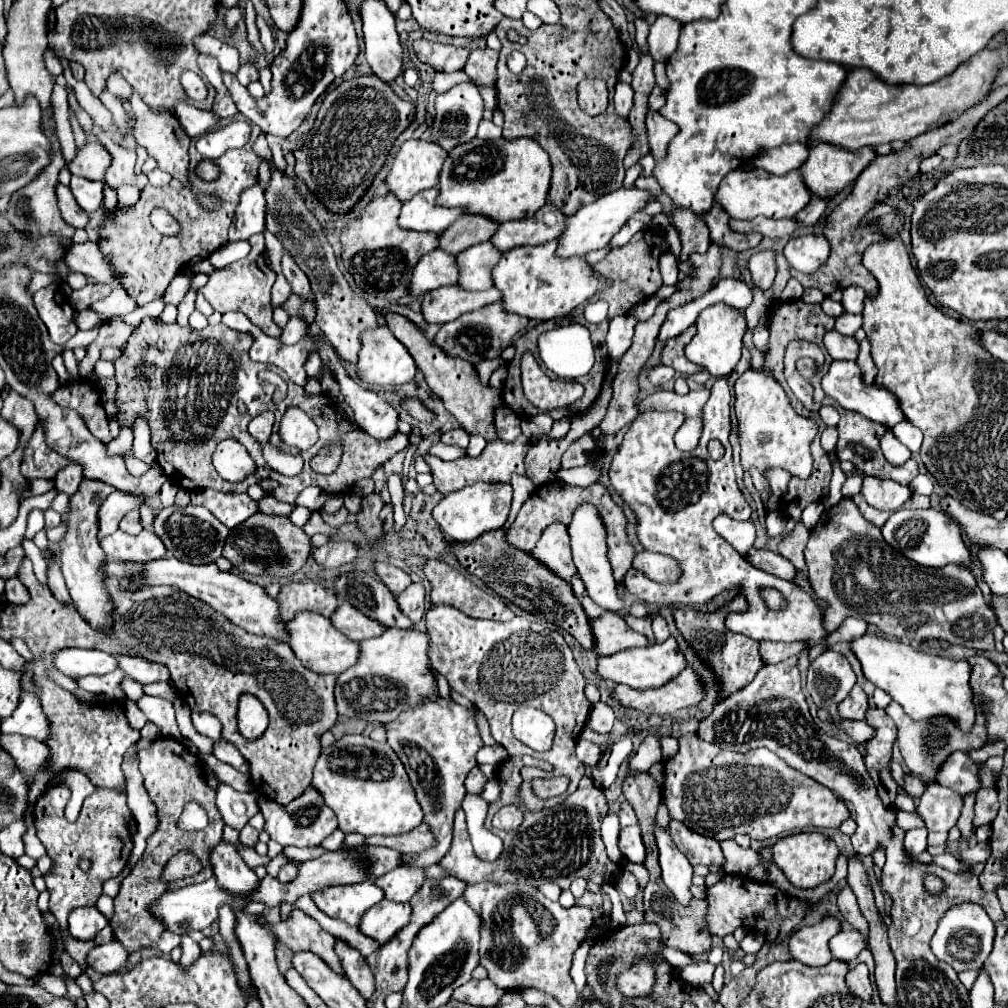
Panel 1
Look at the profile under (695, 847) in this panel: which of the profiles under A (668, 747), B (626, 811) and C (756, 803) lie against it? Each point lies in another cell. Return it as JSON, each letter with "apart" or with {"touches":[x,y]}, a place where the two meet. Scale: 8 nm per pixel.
{"A":"apart","B":"apart","C":{"touches":[694,830]}}

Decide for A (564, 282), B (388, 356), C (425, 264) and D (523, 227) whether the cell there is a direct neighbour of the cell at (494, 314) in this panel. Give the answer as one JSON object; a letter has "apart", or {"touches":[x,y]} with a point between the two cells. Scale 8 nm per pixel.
{"A":{"touches":[512,312]},"B":"apart","C":"apart","D":"apart"}

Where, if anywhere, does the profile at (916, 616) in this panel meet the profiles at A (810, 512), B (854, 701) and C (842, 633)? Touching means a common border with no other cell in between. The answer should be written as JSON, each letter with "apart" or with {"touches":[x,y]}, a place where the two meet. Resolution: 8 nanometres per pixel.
{"A":{"touches":[818,520]},"B":"apart","C":{"touches":[843,622]}}

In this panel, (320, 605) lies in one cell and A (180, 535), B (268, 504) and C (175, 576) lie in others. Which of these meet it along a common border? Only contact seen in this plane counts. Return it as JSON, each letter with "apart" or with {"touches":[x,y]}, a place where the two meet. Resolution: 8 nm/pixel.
{"A":"apart","B":"apart","C":{"touches":[278,611]}}

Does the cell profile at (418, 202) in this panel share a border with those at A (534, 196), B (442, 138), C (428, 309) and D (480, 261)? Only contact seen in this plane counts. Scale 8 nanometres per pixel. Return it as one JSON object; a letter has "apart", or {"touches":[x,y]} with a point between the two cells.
{"A":{"touches":[444,207]},"B":"apart","C":"apart","D":"apart"}

